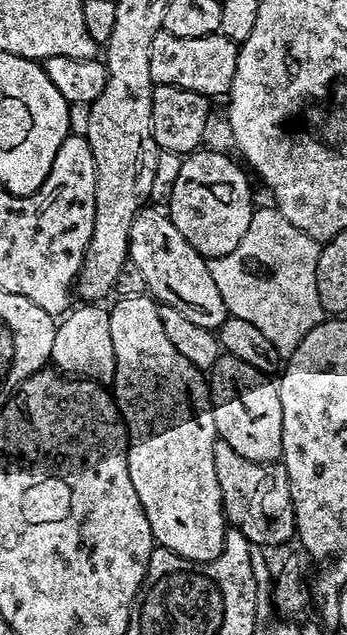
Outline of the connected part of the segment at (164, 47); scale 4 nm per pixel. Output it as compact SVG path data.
M162 31L153 38L153 47L149 50L149 74L155 85L168 84L181 90L193 90L208 98L223 98L231 91L238 53L239 45L218 34L181 38Z

